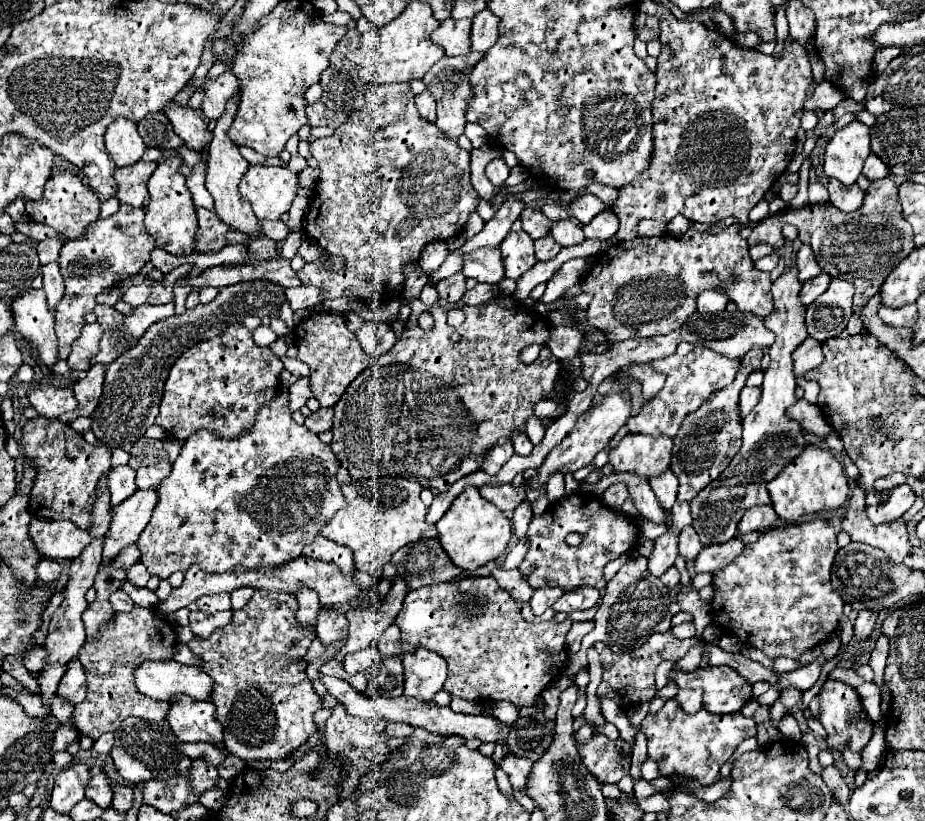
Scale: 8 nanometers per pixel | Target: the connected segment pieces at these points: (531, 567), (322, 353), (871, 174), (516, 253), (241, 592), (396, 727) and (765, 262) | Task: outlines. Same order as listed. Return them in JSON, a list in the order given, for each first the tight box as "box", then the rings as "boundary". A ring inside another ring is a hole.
[{"box":[518,490,638,592],"boundary":[[[584,490],[566,494],[558,502],[552,502],[542,516],[532,518],[526,534],[530,548],[518,570],[532,588],[560,586],[564,592],[570,592],[580,586],[594,586],[602,590],[606,586],[604,566],[638,546],[638,524],[634,526],[632,522],[636,518],[608,508],[596,494]],[[570,532],[582,536],[580,546],[568,546],[564,542]]]},{"box":[294,312,372,406],"boundary":[[[316,312],[298,324],[294,334],[298,334],[296,358],[310,366],[310,390],[320,406],[334,406],[348,384],[372,362],[370,356],[360,348],[356,336],[346,328],[346,320],[342,314]]]},{"box":[862,154,890,182],"boundary":[[[870,154],[868,156],[868,160],[864,162],[864,172],[862,172],[870,182],[874,182],[874,180],[880,180],[880,178],[886,178],[890,172],[888,172],[888,168],[886,168],[886,164],[878,158],[878,156],[874,156],[874,154]]]},{"box":[500,230,536,280],"boundary":[[[522,230],[510,232],[502,240],[500,250],[502,250],[502,256],[504,256],[506,276],[512,278],[512,280],[518,280],[526,270],[530,270],[536,264],[534,240],[530,236],[526,236]]]},{"box":[230,588,254,610],"boundary":[[[238,588],[236,592],[232,592],[230,594],[230,598],[232,598],[232,610],[242,608],[252,598],[252,594],[254,594],[254,588]]]},{"box":[386,724,414,738],"boundary":[[[388,724],[386,726],[386,734],[394,736],[394,738],[408,738],[412,732],[414,732],[414,728],[408,724]]]},{"box":[754,252,780,272],"boundary":[[[772,252],[772,254],[762,256],[760,260],[756,260],[756,262],[754,262],[754,268],[764,270],[764,272],[772,272],[772,270],[778,266],[778,260],[780,260],[780,256],[778,256],[776,252]]]}]

